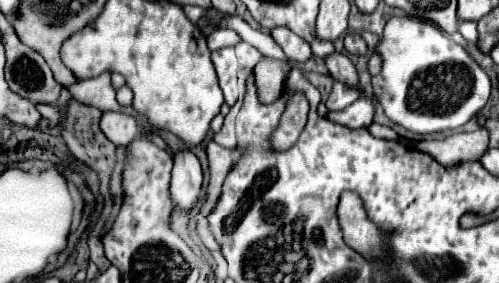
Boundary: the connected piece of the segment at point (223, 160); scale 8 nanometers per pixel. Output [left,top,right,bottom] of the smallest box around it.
[201,141,241,215]

